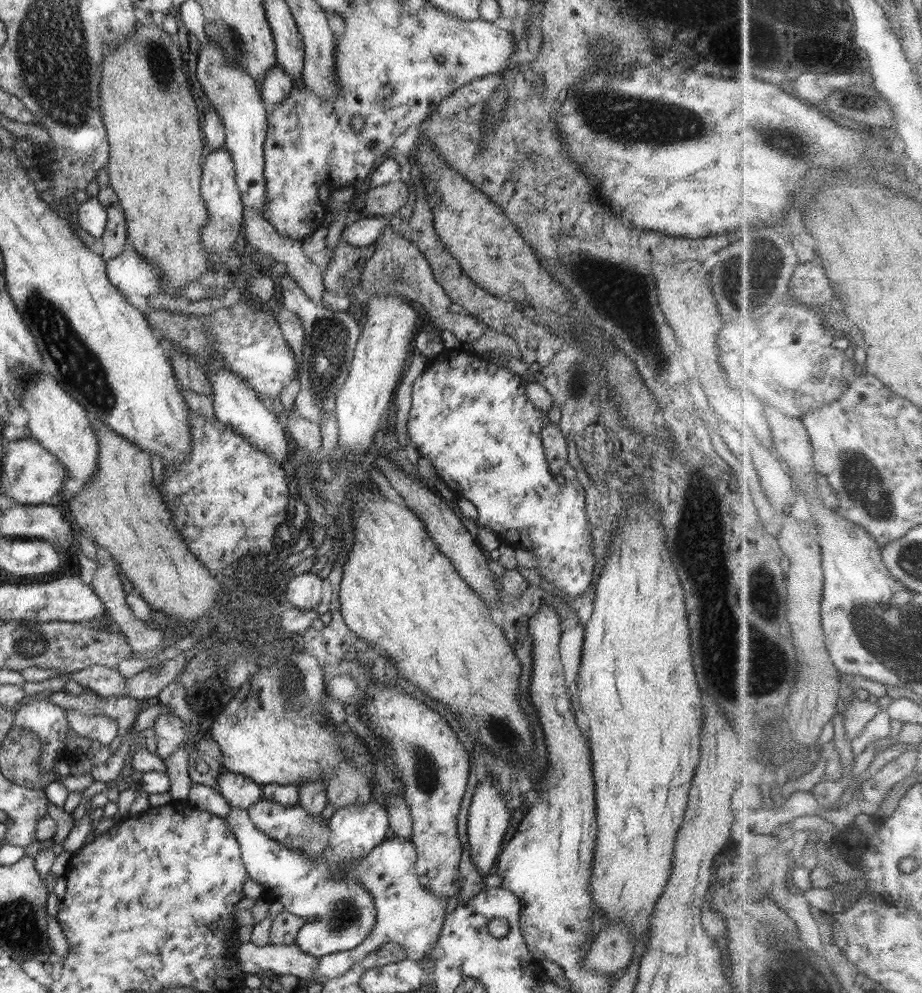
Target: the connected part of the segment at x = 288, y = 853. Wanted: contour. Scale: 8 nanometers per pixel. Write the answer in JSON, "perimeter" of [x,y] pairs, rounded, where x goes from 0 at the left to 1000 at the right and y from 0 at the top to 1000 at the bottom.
{"perimeter":[[[408,806],[377,810],[367,814],[356,825],[358,845],[346,864],[335,864],[328,857],[317,857],[294,842],[282,838],[270,824],[269,816],[252,813],[245,824],[252,840],[260,850],[269,884],[286,893],[286,903],[304,908],[308,917],[319,919],[331,928],[321,942],[320,951],[341,965],[382,957],[390,953],[408,931],[403,900],[384,885],[364,885],[367,876],[386,871],[410,850],[421,844],[422,826],[416,809]]]}

